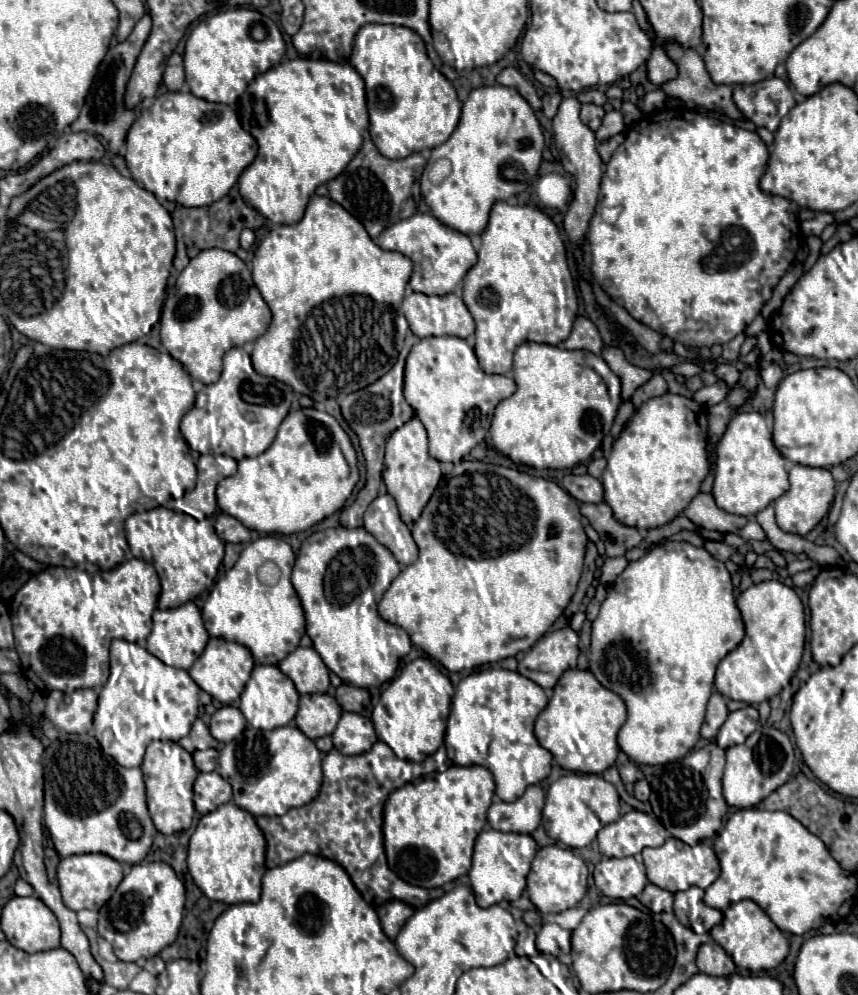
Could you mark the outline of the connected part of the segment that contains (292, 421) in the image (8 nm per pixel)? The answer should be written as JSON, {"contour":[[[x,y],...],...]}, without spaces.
{"contour":[[[317,408],[291,410],[281,422],[273,444],[255,458],[239,460],[237,474],[217,484],[219,510],[263,534],[295,534],[309,530],[343,508],[359,482],[357,462],[349,466],[339,438],[347,436],[339,422]]]}

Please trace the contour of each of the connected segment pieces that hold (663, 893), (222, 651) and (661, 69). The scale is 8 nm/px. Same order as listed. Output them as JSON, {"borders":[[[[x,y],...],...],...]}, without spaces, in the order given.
{"borders":[[[[655,884],[645,886],[645,890],[639,894],[639,902],[651,912],[673,912],[673,894]]],[[[211,638],[205,646],[205,652],[195,660],[189,674],[199,684],[199,688],[209,692],[213,698],[217,698],[223,704],[233,704],[239,700],[239,696],[241,696],[241,692],[251,676],[253,666],[255,666],[253,656],[243,644],[227,642],[221,638]]],[[[665,46],[653,48],[651,58],[647,60],[647,78],[653,86],[661,86],[677,76],[677,68],[673,68],[673,60],[665,56]]]]}

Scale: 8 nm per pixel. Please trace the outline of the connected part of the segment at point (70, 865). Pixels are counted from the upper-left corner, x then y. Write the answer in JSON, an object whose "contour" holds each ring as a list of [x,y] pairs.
{"contour":[[[105,854],[69,856],[69,858],[63,858],[57,866],[57,882],[61,888],[63,904],[75,912],[83,908],[99,910],[109,900],[109,896],[113,896],[121,880],[123,880],[123,866]]]}

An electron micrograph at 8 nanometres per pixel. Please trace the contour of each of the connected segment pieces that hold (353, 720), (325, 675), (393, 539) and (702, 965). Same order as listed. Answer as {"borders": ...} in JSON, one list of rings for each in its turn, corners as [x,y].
{"borders":[[[[343,712],[335,732],[333,732],[333,746],[345,754],[363,754],[377,742],[377,734],[373,722],[355,712]]],[[[299,646],[289,656],[285,656],[277,666],[285,676],[293,680],[299,694],[327,692],[329,688],[329,670],[315,648]]],[[[389,494],[377,496],[367,508],[365,530],[371,532],[385,548],[389,548],[401,566],[417,560],[417,544],[411,538],[407,524],[399,518],[397,504]]],[[[717,942],[699,946],[697,968],[699,968],[699,972],[709,974],[709,976],[729,976],[735,972],[733,960]]]]}

